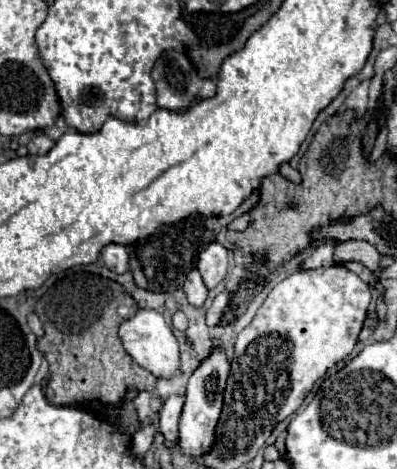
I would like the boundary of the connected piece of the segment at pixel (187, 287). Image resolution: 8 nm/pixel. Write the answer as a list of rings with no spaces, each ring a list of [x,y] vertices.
[[[193,269],[189,275],[187,275],[187,281],[183,283],[183,291],[187,295],[187,301],[189,305],[193,307],[203,307],[205,299],[207,299],[207,287],[203,285],[203,279],[199,275],[197,269]]]

